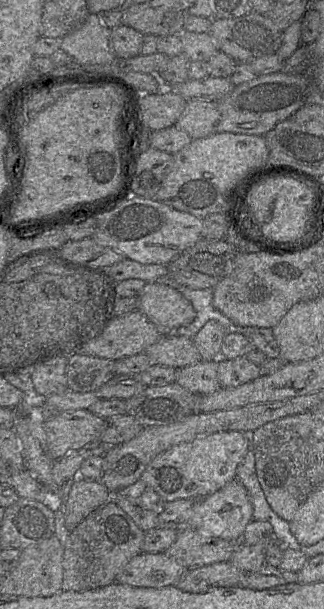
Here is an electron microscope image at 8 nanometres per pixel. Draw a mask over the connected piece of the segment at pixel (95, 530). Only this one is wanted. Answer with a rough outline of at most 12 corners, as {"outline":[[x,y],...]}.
{"outline":[[114,501],[64,547],[63,591],[116,581],[145,532]]}

